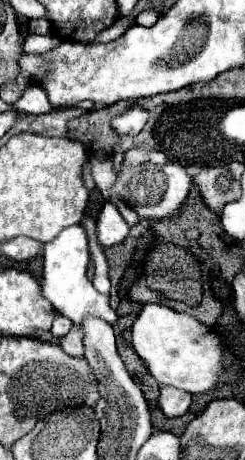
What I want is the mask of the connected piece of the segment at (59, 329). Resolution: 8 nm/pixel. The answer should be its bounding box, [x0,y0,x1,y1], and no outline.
[50,315,74,337]

